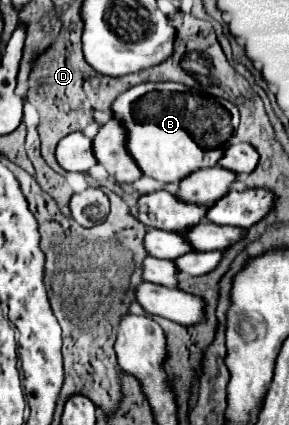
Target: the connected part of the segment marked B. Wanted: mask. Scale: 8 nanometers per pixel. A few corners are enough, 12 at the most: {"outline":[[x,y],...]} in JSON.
{"outline":[[180,82],[112,102],[144,176],[218,164],[238,108]]}

